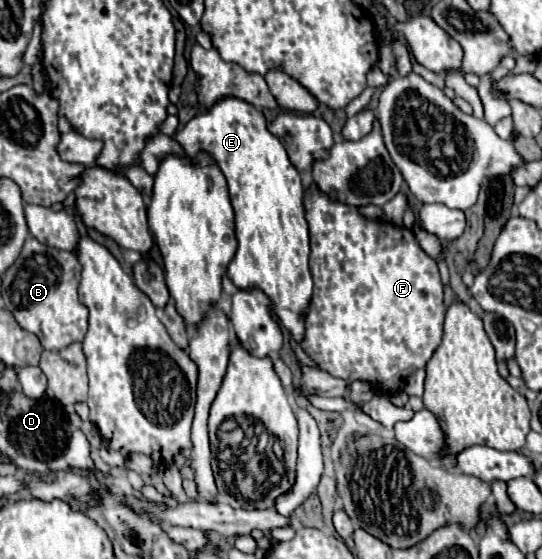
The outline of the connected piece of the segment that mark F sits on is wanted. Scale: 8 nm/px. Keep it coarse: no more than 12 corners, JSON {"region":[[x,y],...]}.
{"region":[[304,194],[302,350],[396,394],[442,342],[412,230]]}

